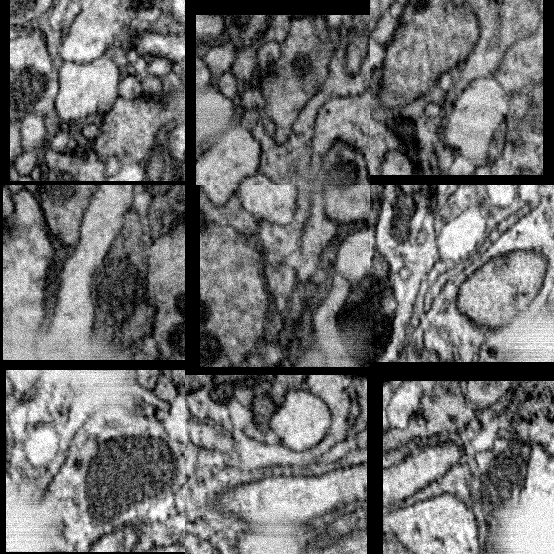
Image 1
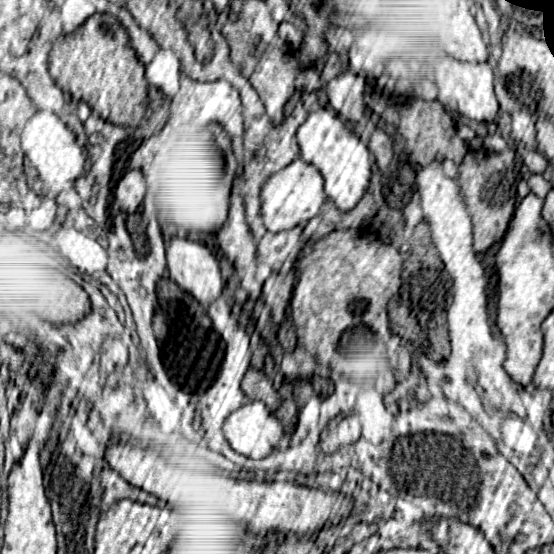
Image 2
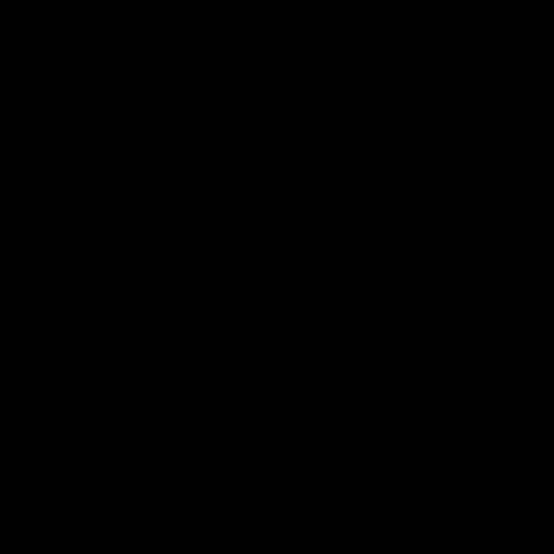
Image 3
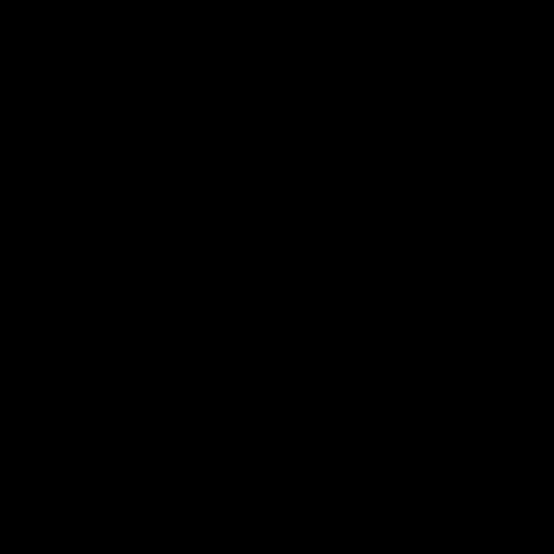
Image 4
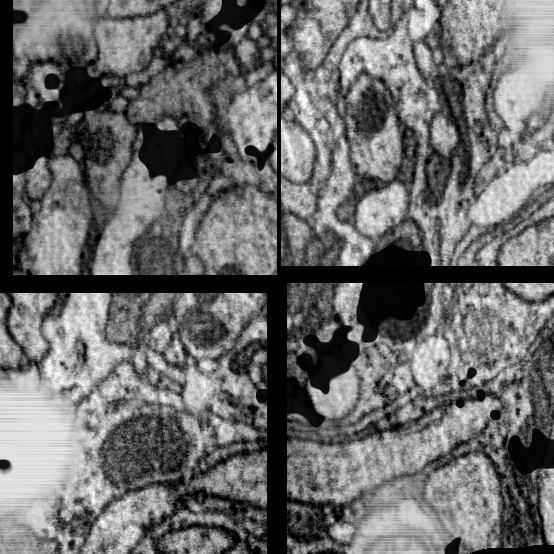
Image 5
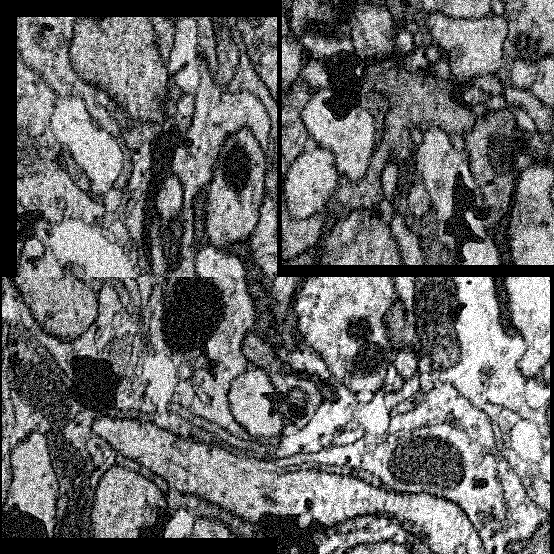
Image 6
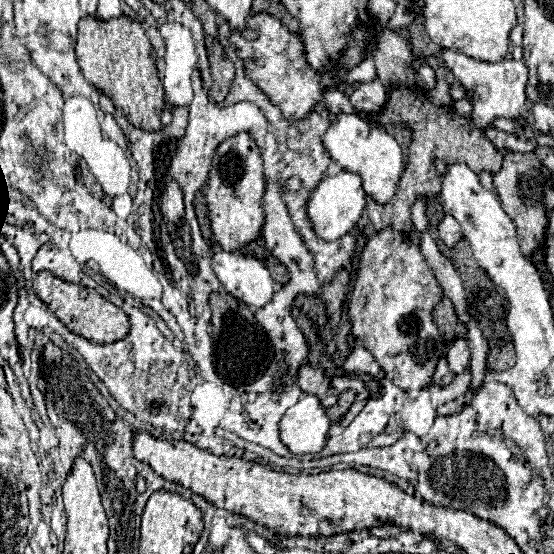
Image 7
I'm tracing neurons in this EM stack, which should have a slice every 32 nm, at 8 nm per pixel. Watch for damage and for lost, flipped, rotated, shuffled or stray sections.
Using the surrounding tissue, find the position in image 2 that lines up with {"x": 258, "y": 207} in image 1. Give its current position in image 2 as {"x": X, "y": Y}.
{"x": 302, "y": 213}

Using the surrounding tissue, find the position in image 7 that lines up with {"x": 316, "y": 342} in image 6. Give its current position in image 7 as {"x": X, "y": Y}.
{"x": 368, "y": 343}

